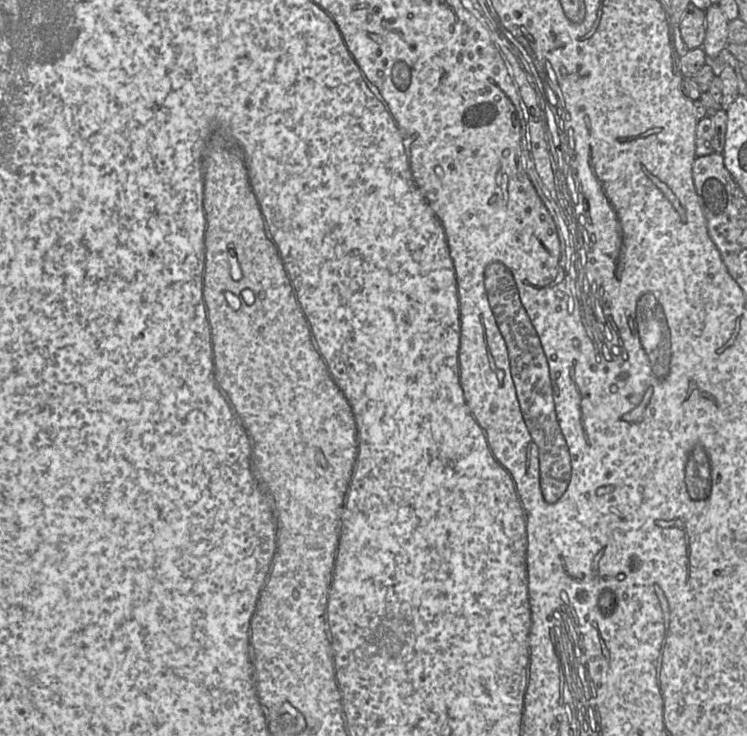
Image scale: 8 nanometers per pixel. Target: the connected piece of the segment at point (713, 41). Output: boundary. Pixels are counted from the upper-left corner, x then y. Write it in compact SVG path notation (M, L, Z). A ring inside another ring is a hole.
M717 3L706 9L706 35L702 48L706 53L707 63L710 59L717 59L729 43L729 22Z

